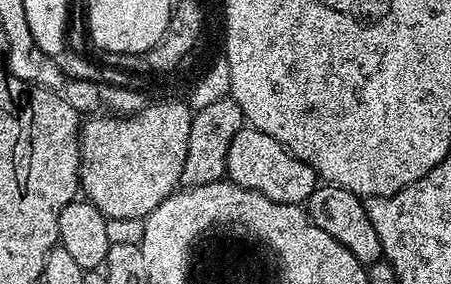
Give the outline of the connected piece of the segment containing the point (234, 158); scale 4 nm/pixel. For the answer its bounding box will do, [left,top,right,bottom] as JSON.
[226,126,319,205]

